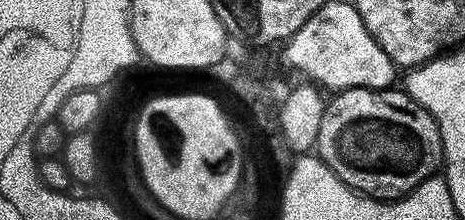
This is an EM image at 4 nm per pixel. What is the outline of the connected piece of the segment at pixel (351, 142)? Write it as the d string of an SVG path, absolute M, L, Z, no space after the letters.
M364 86L340 90L326 103L321 116L314 149L317 157L335 173L350 190L358 190L368 198L394 200L416 190L426 178L436 177L443 166L443 141L437 120L421 104L407 95L406 89L370 90Z

